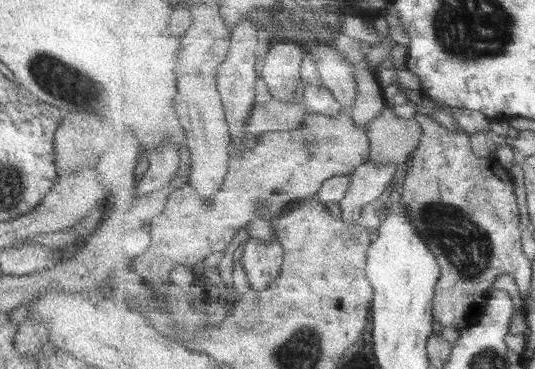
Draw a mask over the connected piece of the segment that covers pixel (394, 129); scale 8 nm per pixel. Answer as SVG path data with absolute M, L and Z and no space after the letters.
M389 107L384 110L379 118L374 119L368 126L370 135L371 154L370 162L376 164L395 164L398 167L408 162L410 154L420 145L423 129L417 118L403 119L391 112Z

